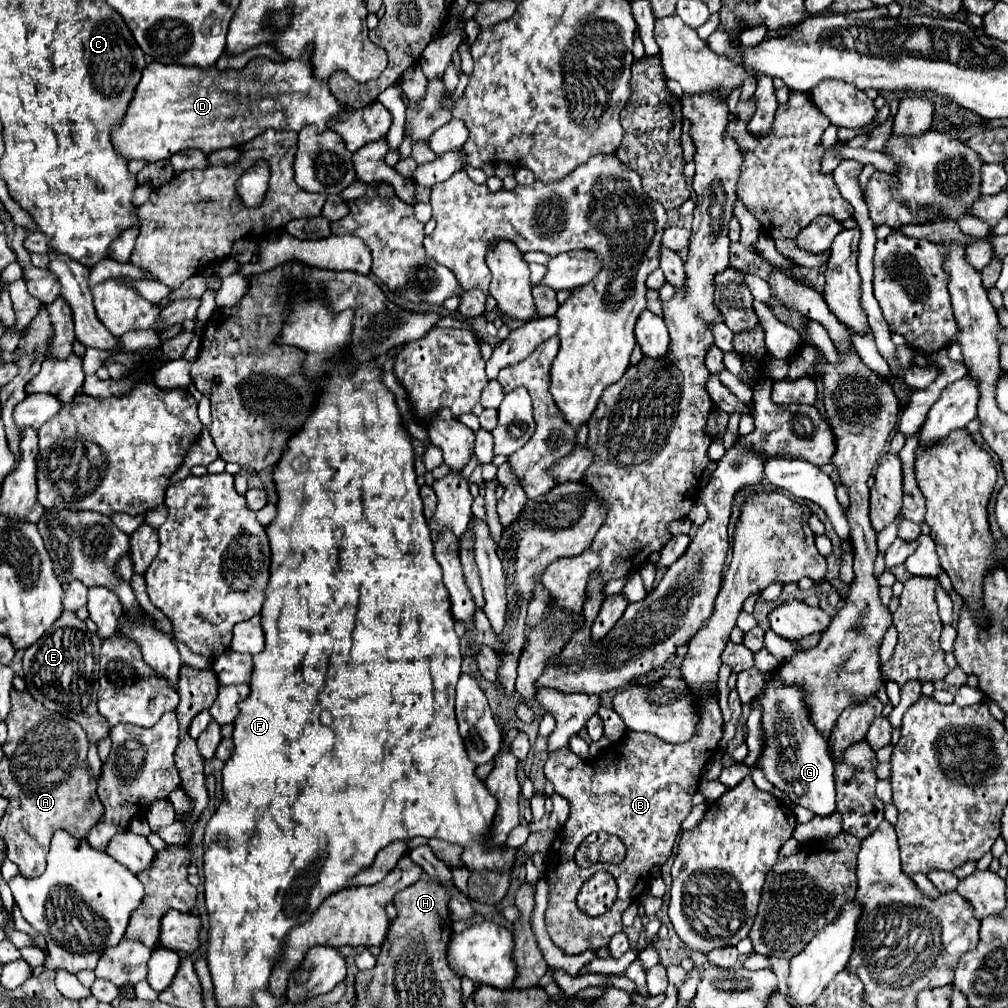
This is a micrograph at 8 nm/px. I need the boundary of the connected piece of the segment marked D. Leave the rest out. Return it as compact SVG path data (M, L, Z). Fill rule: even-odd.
M308 49L302 59L288 59L282 63L270 61L268 57L254 57L240 71L226 69L218 71L216 67L200 69L200 67L184 67L184 65L162 65L148 63L142 71L142 79L134 91L132 103L122 115L120 123L112 129L112 145L114 151L128 161L144 159L146 163L170 159L178 151L200 149L206 155L226 149L240 147L254 139L256 135L276 129L276 131L300 131L306 125L316 125L318 131L326 131L326 123L330 117L338 115L344 105L336 101L328 89L328 83L318 83L312 77L312 67L308 63Z

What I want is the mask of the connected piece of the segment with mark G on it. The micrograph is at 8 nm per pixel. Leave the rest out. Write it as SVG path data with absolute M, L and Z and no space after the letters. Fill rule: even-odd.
M776 675L772 683L764 683L758 703L762 707L762 729L764 729L764 749L754 763L764 777L774 783L782 793L786 793L792 803L810 809L816 815L830 815L836 811L836 791L834 791L834 761L830 757L828 739L812 727L808 705L804 703L802 687L784 687Z

